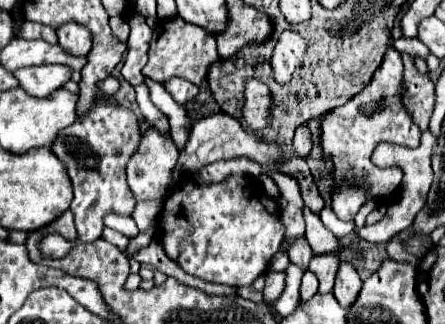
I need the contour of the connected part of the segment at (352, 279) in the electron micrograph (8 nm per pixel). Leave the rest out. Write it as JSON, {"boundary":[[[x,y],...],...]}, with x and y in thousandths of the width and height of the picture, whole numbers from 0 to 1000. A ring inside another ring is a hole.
{"boundary":[[[762,802],[762,833],[753,852],[748,907],[771,951],[784,951],[784,938],[793,938],[793,926],[802,920],[802,907],[811,895],[811,877],[816,870],[811,870],[798,821],[780,802]]]}

